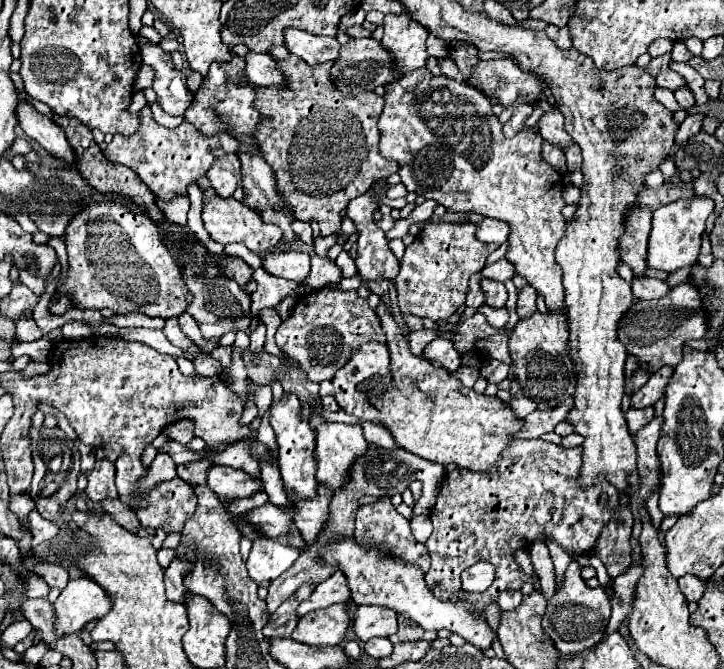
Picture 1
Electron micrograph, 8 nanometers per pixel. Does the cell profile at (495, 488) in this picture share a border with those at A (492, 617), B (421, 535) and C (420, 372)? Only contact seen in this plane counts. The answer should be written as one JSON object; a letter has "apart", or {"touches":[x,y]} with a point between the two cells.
{"A":{"touches":[486,607]},"B":{"touches":[432,529]},"C":{"touches":[492,469]}}

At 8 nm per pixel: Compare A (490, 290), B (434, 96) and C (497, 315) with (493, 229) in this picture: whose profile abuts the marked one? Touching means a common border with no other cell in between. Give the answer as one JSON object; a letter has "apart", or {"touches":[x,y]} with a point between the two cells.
{"A":"apart","B":{"touches":[504,221]},"C":"apart"}

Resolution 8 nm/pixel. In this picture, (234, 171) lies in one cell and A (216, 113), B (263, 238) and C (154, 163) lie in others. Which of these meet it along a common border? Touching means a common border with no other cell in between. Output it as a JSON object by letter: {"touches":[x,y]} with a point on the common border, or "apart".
{"A":"apart","B":{"touches":[218,194]},"C":{"touches":[218,158]}}

